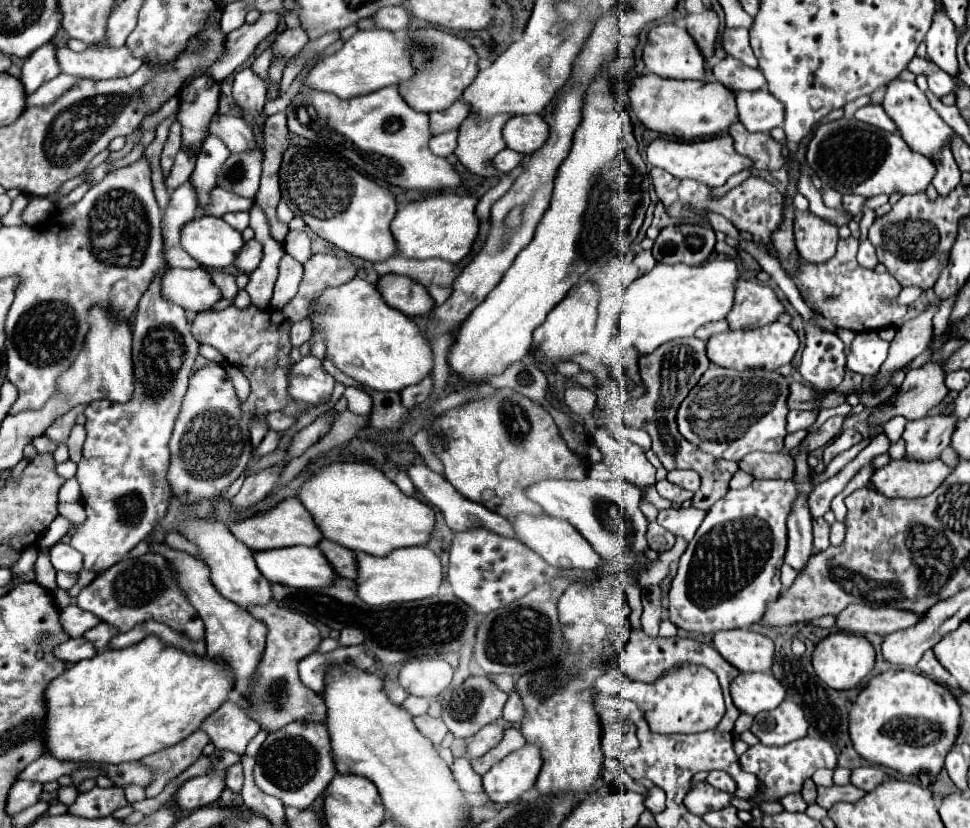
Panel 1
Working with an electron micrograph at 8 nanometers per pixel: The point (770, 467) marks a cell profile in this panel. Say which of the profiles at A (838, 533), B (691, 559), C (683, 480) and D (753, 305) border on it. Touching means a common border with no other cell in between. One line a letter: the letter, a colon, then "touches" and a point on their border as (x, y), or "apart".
A: apart
B: touches (773, 479)
C: apart
D: apart

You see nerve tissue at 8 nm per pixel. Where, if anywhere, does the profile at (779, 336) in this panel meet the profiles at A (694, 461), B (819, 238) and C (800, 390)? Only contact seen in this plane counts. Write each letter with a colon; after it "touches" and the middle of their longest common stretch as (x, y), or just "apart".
A: touches (706, 353)
B: apart
C: apart

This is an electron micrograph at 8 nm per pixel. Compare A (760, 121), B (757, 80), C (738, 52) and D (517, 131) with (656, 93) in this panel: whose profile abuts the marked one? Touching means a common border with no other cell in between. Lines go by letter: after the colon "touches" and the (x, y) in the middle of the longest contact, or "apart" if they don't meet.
A: touches (736, 107)
B: touches (724, 84)
C: apart
D: apart

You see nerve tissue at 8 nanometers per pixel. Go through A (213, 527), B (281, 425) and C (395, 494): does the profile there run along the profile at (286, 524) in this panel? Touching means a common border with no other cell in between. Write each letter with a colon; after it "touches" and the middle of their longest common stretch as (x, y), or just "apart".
A: touches (239, 540)
B: apart
C: touches (311, 515)

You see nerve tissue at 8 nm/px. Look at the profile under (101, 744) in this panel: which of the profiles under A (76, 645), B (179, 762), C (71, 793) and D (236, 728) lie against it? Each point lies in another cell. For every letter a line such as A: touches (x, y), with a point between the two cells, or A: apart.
A: touches (82, 660)
B: touches (168, 746)
C: apart
D: touches (212, 712)

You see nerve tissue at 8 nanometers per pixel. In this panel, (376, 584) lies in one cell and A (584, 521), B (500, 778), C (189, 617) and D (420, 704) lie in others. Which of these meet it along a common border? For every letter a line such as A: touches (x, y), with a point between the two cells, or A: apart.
A: apart
B: apart
C: apart
D: apart

